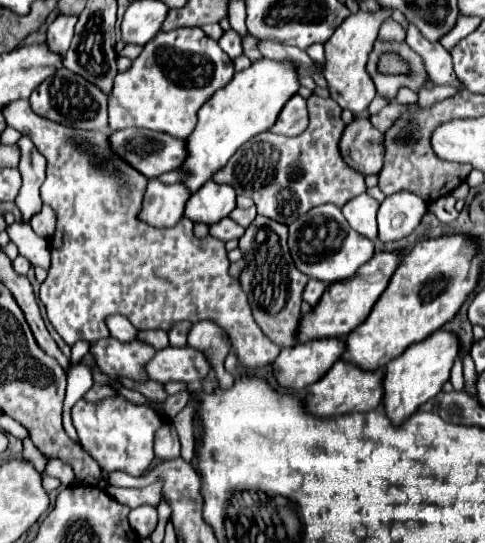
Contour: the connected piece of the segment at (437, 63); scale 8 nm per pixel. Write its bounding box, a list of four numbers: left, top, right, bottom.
[406,22,464,88]

